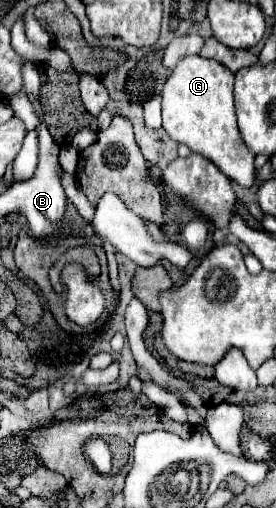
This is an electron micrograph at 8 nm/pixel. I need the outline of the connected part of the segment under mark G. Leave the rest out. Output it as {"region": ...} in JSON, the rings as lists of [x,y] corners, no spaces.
{"region":[[[200,55],[184,57],[168,77],[162,91],[162,127],[174,141],[184,143],[198,155],[210,159],[230,181],[248,189],[256,181],[256,153],[242,141],[232,91],[234,73],[230,69],[224,69],[224,65],[216,61],[202,59]]]}

